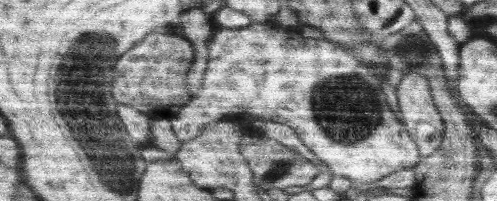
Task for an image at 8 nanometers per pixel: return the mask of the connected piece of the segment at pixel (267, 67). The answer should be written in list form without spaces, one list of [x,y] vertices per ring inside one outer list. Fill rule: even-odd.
[[[252,23],[242,28],[222,28],[212,35],[207,46],[207,69],[197,96],[170,118],[171,128],[180,141],[198,138],[202,127],[223,121],[227,116],[251,114],[254,118],[270,119],[270,122],[290,126],[306,149],[314,153],[334,175],[351,181],[373,183],[402,168],[418,165],[418,144],[414,143],[404,124],[392,112],[378,76],[368,66],[326,39],[298,38],[292,30],[286,32],[274,26],[275,23]]]

